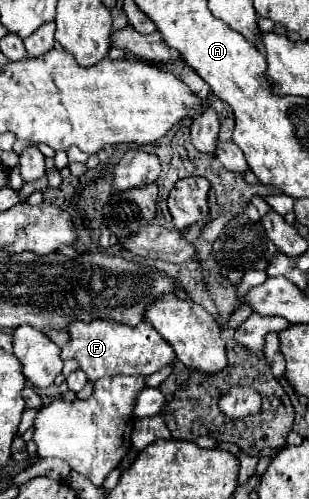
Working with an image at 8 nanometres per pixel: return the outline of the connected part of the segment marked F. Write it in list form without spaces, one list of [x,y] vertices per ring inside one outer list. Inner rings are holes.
[[[95,319],[95,321],[77,321],[67,327],[69,341],[61,349],[61,359],[75,359],[79,367],[87,373],[89,381],[97,381],[105,375],[143,375],[149,377],[161,367],[175,361],[173,347],[147,323],[131,327],[125,323],[117,323],[111,319]]]

